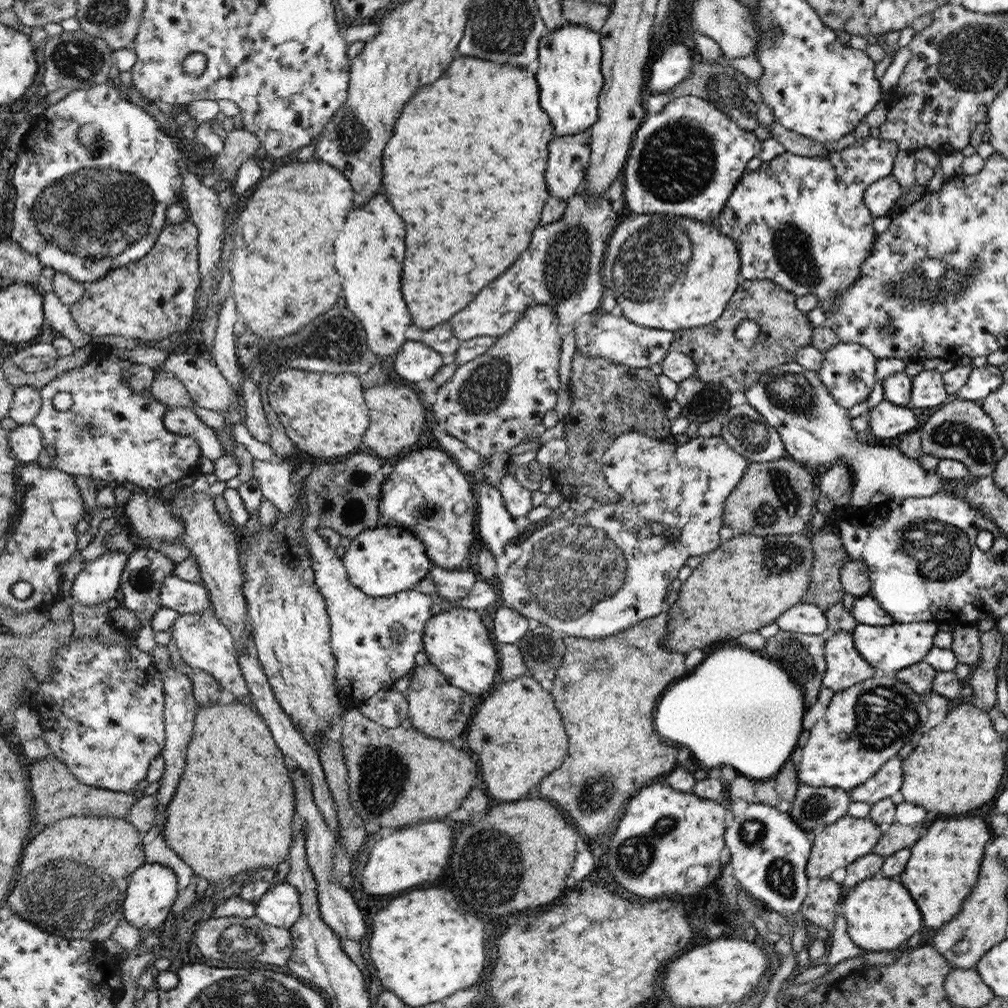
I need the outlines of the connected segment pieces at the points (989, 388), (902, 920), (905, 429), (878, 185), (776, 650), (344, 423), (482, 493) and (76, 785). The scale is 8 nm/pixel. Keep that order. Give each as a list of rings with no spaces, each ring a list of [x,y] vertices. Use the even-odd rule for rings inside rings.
[[[985,365],[969,374],[966,384],[956,392],[955,398],[981,402],[1003,383],[1003,372],[999,366]]]
[[[881,875],[867,878],[855,887],[845,891],[844,918],[852,942],[860,949],[872,952],[900,952],[912,936],[922,928],[923,918],[912,896],[898,879]]]
[[[886,400],[870,407],[867,412],[870,429],[886,443],[896,442],[916,430],[918,418],[909,406],[901,407]]]
[[[891,173],[888,177],[875,181],[868,188],[865,193],[866,206],[869,207],[874,216],[887,215],[901,196],[902,190],[898,179]]]
[[[770,624],[767,628],[762,628],[760,632],[742,634],[742,642],[746,642],[747,648],[758,648],[762,650],[762,656],[770,654],[770,658],[778,658],[780,662],[786,662],[786,666],[790,666],[790,670],[794,670],[794,678],[798,678],[798,682],[802,682],[802,686],[806,687],[806,698],[811,705],[818,702],[818,698],[822,698],[822,690],[826,690],[824,685],[825,674],[828,670],[826,662],[826,641],[822,635],[802,634],[798,632],[786,632],[781,626]]]
[[[288,369],[275,375],[267,393],[268,404],[278,415],[295,447],[312,457],[326,458],[326,462],[331,462],[334,456],[344,456],[356,450],[372,420],[368,418],[360,379],[352,373]]]
[[[484,476],[478,485],[474,481],[478,496],[478,532],[486,548],[496,556],[501,556],[506,544],[518,537],[515,521],[507,511],[501,493],[489,485]]]
[[[55,754],[29,765],[29,769],[35,798],[35,822],[40,824],[52,824],[56,820],[84,816],[128,818],[131,809],[139,801],[134,791],[127,794],[86,784]]]

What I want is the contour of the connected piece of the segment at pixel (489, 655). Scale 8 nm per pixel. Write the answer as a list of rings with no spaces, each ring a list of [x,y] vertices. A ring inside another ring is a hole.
[[[450,608],[430,617],[425,626],[423,650],[429,662],[442,670],[443,674],[454,686],[482,698],[497,686],[499,658],[496,648],[488,640],[486,626],[475,610],[466,608]]]

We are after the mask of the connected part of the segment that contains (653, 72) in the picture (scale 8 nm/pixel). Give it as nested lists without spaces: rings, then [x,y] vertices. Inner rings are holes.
[[[674,44],[662,52],[660,58],[650,66],[650,77],[647,82],[649,93],[670,91],[693,71],[692,52],[682,44]]]

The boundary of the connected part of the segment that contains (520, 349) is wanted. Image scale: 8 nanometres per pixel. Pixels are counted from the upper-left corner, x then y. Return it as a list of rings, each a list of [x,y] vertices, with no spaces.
[[[535,304],[529,308],[521,320],[506,334],[497,337],[497,341],[478,358],[460,365],[453,376],[436,393],[436,402],[432,406],[438,426],[454,438],[466,443],[468,448],[477,452],[485,460],[492,454],[510,452],[520,445],[530,434],[530,430],[540,424],[543,416],[556,406],[556,392],[560,386],[558,368],[560,368],[560,344],[558,338],[560,324],[555,308],[549,304]]]

